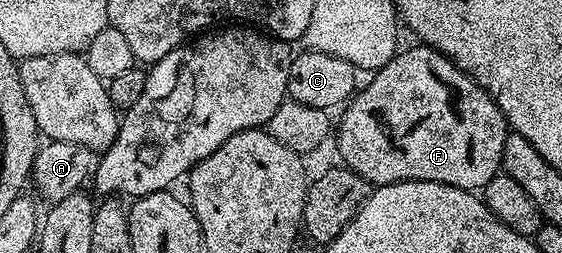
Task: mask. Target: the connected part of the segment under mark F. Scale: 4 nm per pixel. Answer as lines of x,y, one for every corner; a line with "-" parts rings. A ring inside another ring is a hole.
414,45
418,46
395,53
393,60
377,70
371,77
374,79
350,99
342,123
336,126
338,154
346,161
345,169
356,172
374,188
393,182
435,182
471,192
481,191
502,170
508,133
506,117
490,93
452,59
428,45

